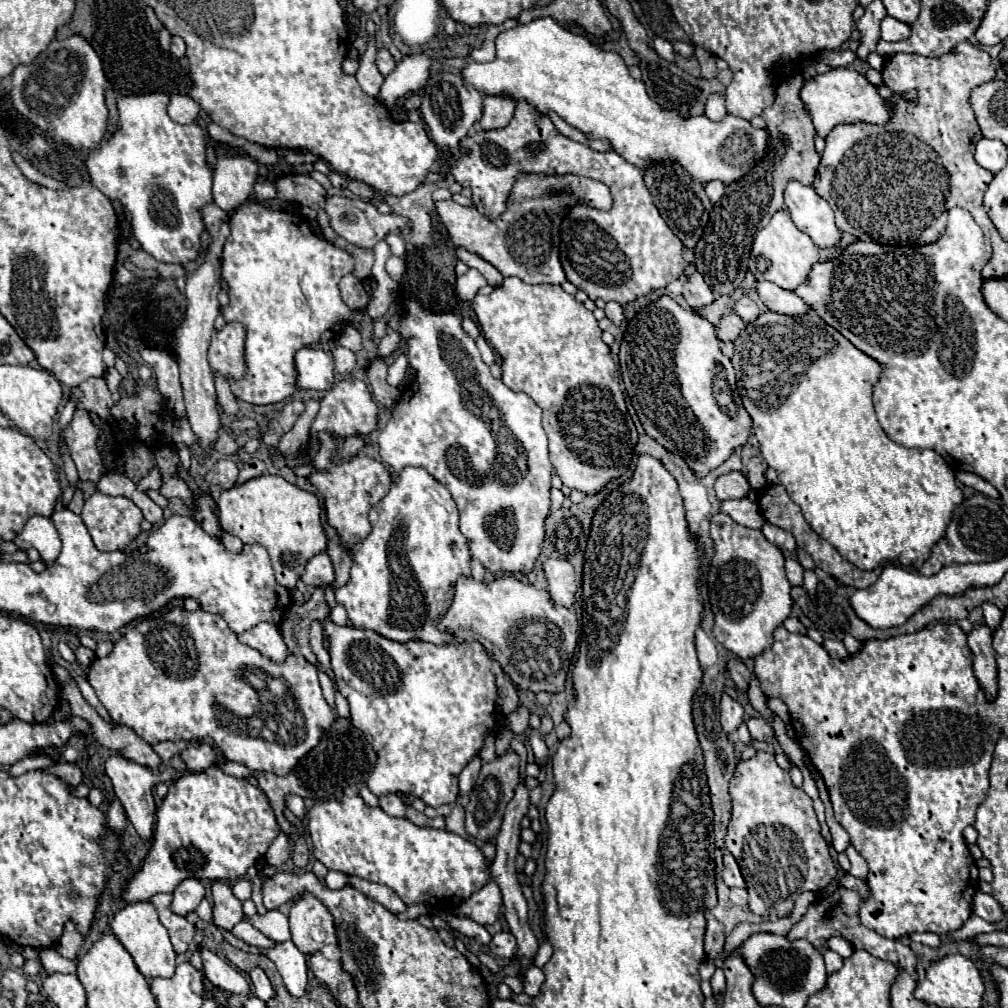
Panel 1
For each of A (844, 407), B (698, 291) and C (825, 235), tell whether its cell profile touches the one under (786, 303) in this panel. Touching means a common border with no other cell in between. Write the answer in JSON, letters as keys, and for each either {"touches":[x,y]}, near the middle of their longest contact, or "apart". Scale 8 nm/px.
{"A":{"touches":[789,315]},"B":"apart","C":"apart"}

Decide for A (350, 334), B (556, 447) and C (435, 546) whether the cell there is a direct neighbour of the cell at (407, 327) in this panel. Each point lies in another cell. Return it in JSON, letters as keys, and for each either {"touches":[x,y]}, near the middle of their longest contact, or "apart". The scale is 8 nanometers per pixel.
{"A":"apart","B":{"touches":[541,418]},"C":{"touches":[451,497]}}

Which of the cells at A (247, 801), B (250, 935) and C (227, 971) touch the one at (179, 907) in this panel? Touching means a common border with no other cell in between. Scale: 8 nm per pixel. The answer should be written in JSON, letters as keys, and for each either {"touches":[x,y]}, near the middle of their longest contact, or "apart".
{"A":{"touches":[185,879]},"B":"apart","C":"apart"}

